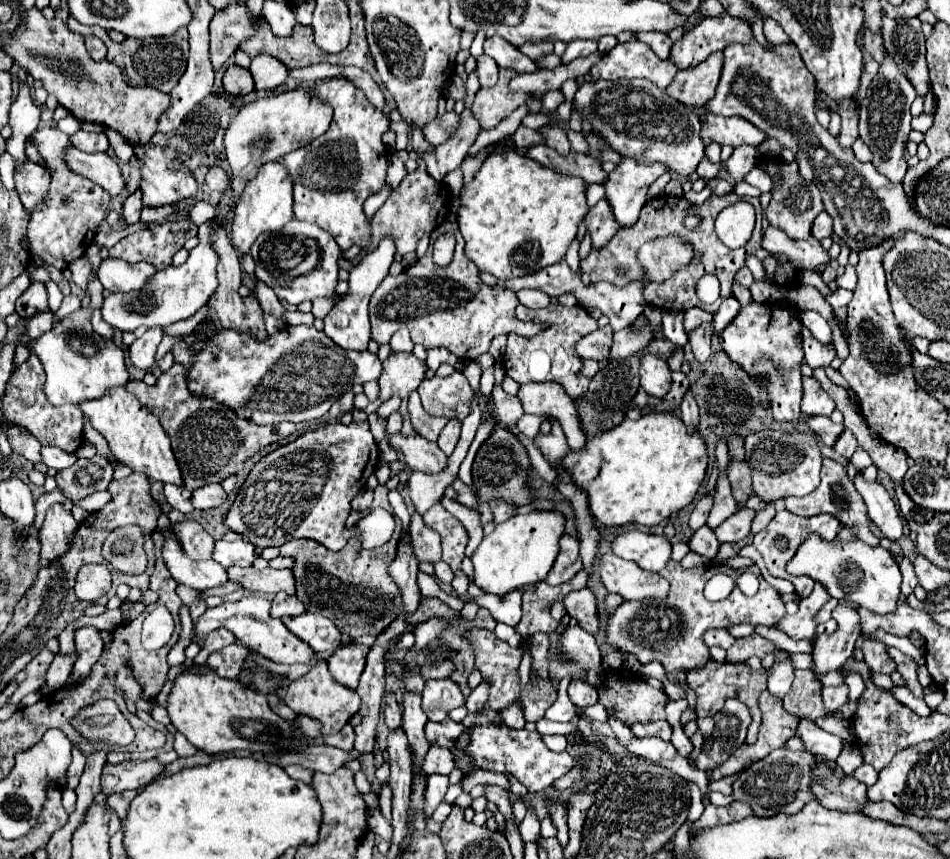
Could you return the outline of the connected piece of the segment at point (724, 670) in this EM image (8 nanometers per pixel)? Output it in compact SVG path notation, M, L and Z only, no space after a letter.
M708 663L704 669L700 671L688 671L688 677L686 677L686 683L694 689L694 693L698 695L698 705L696 705L696 715L698 717L714 717L714 713L718 713L726 699L730 697L736 697L740 699L748 709L750 709L750 715L752 715L752 723L748 727L748 737L746 737L746 743L754 743L756 741L756 735L758 735L758 727L760 727L760 719L762 719L762 713L760 713L760 707L758 707L758 697L760 693L766 689L766 671L760 669L760 671L754 671L750 669L748 665L734 665L734 663Z

